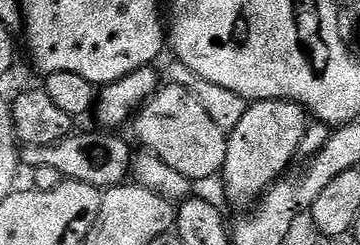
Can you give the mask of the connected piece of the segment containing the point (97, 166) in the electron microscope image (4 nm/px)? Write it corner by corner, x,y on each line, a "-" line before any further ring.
75,131
70,137
61,139
56,145
46,145
45,147
22,146
22,164
28,170
37,167
53,167
58,171
60,178
85,183
100,191
106,191
115,185
124,184
132,176
133,149
127,146
125,138
118,137
118,132
98,132
79,133
79,131

